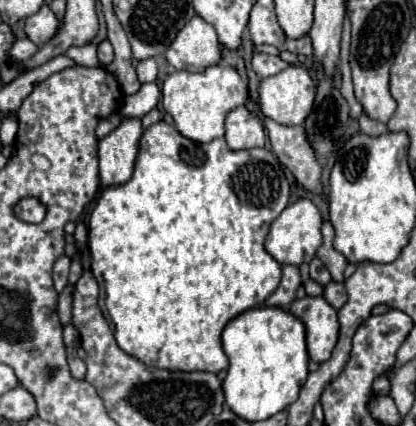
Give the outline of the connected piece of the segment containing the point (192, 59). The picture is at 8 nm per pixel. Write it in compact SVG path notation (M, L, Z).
M194 16L168 46L166 58L176 70L188 72L200 72L202 68L218 64L220 42L214 26L206 24L200 16Z

